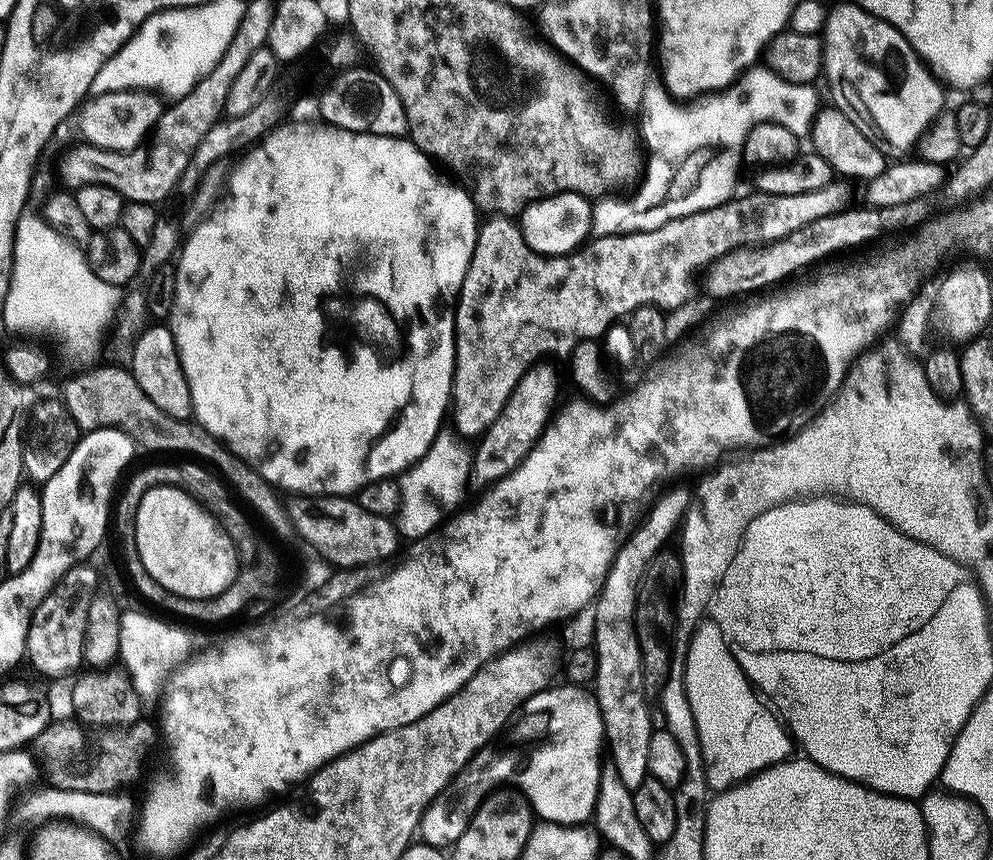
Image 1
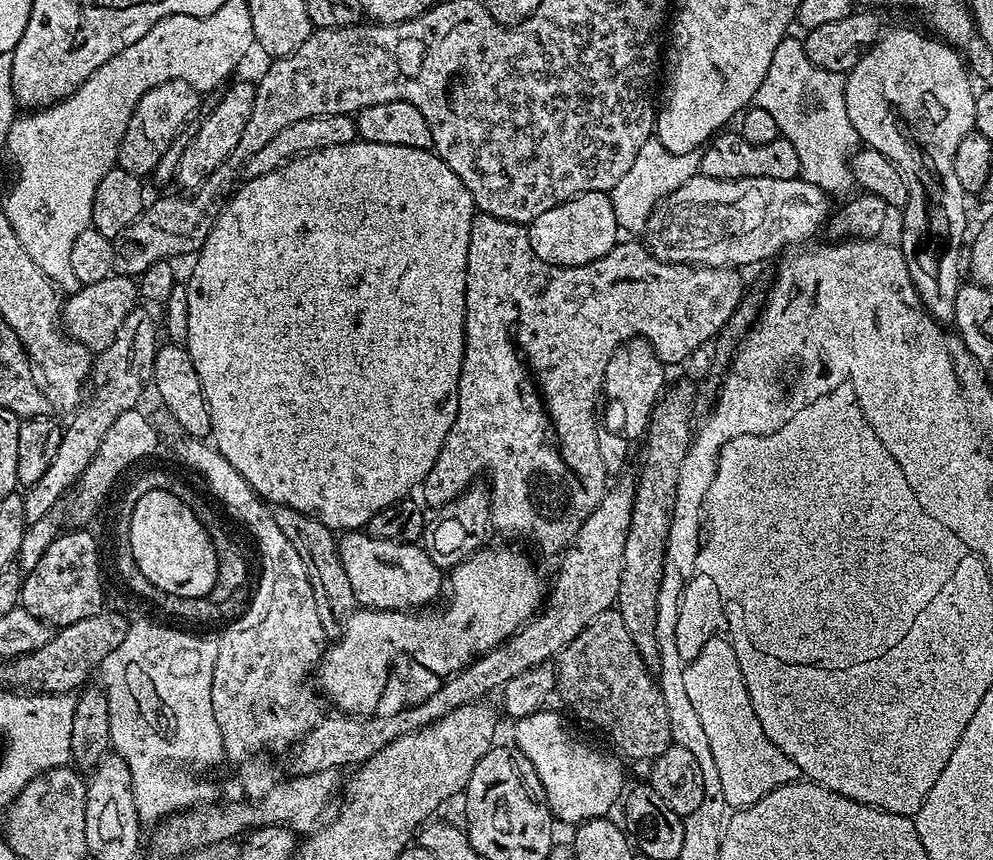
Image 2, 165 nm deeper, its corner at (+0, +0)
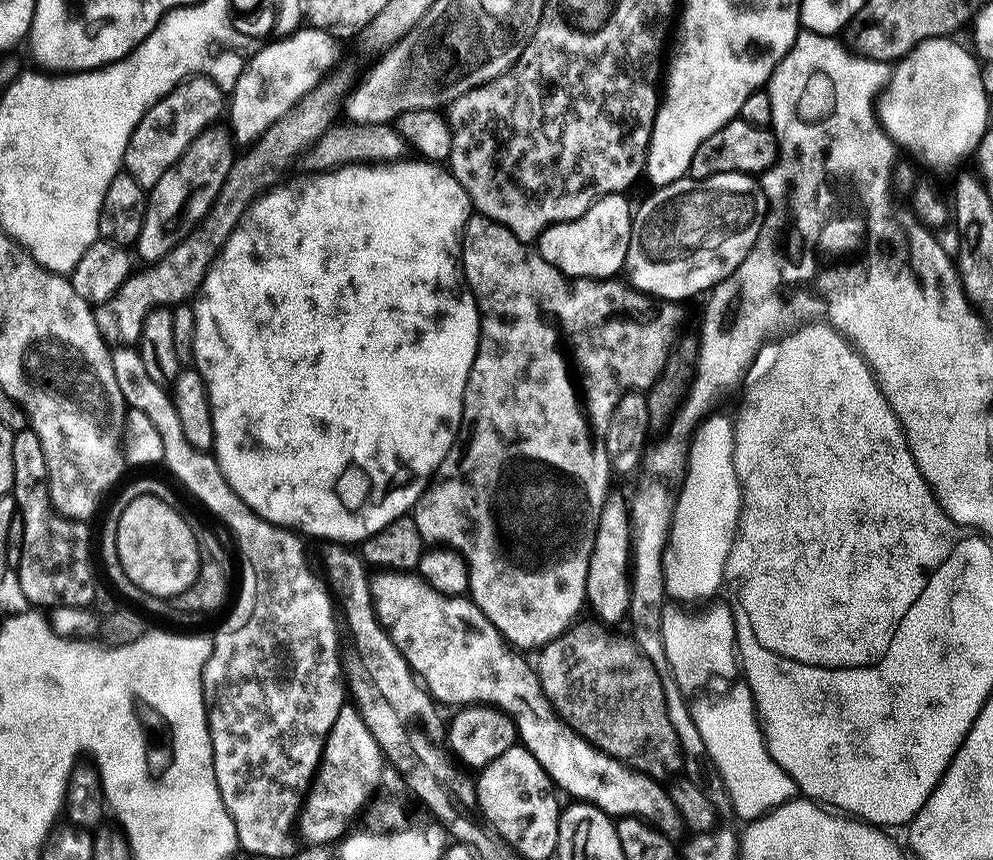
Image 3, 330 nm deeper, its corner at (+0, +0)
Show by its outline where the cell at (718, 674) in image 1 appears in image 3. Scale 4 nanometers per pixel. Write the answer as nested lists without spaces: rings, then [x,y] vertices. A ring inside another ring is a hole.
[[[747,682],[733,683],[729,692],[713,700],[691,701],[692,727],[696,728],[705,743],[704,756],[712,759],[732,808],[741,816],[741,821],[751,822],[782,806],[797,795],[794,778],[770,758],[770,750],[764,741],[760,722],[756,719],[756,704]]]

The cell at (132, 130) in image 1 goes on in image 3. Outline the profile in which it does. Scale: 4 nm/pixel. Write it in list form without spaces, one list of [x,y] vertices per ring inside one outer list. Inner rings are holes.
[[[192,78],[177,84],[175,90],[168,92],[157,104],[150,106],[147,114],[140,119],[134,134],[130,134],[130,142],[126,146],[126,154],[122,165],[123,171],[138,186],[151,190],[166,174],[172,164],[190,146],[190,142],[205,128],[215,125],[224,108],[225,93],[213,80]]]

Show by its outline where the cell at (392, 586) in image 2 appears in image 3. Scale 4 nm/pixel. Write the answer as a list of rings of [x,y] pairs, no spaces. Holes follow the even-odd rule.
[[[384,570],[373,575],[370,583],[376,617],[433,700],[441,705],[495,706],[507,713],[516,724],[519,743],[544,767],[561,793],[569,792],[577,801],[594,804],[613,818],[635,816],[649,821],[673,838],[685,831],[684,820],[669,798],[667,787],[593,748],[573,732],[544,696],[535,667],[509,647],[471,599],[444,596],[419,575],[406,572]]]

